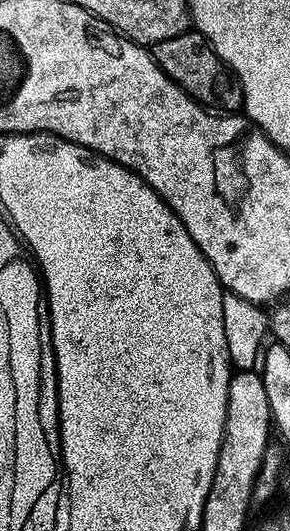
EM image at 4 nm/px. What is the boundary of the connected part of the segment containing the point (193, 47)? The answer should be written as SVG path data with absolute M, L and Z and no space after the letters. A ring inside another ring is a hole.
M188 31L173 39L165 39L153 46L153 61L163 68L163 77L173 79L175 85L180 85L183 91L194 97L204 107L218 107L224 114L231 115L243 107L243 88L238 79L219 58L213 46L210 45L198 31Z

